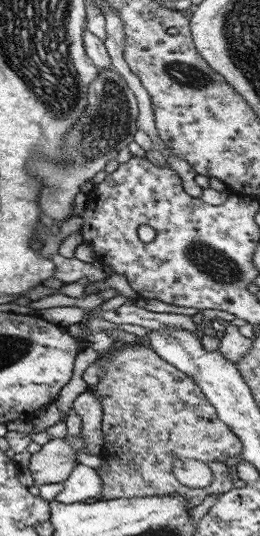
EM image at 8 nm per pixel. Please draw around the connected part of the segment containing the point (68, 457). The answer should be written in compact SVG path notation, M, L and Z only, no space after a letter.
M66 435L44 443L38 452L30 455L27 469L34 485L63 483L77 466L76 454L83 452L83 438Z

